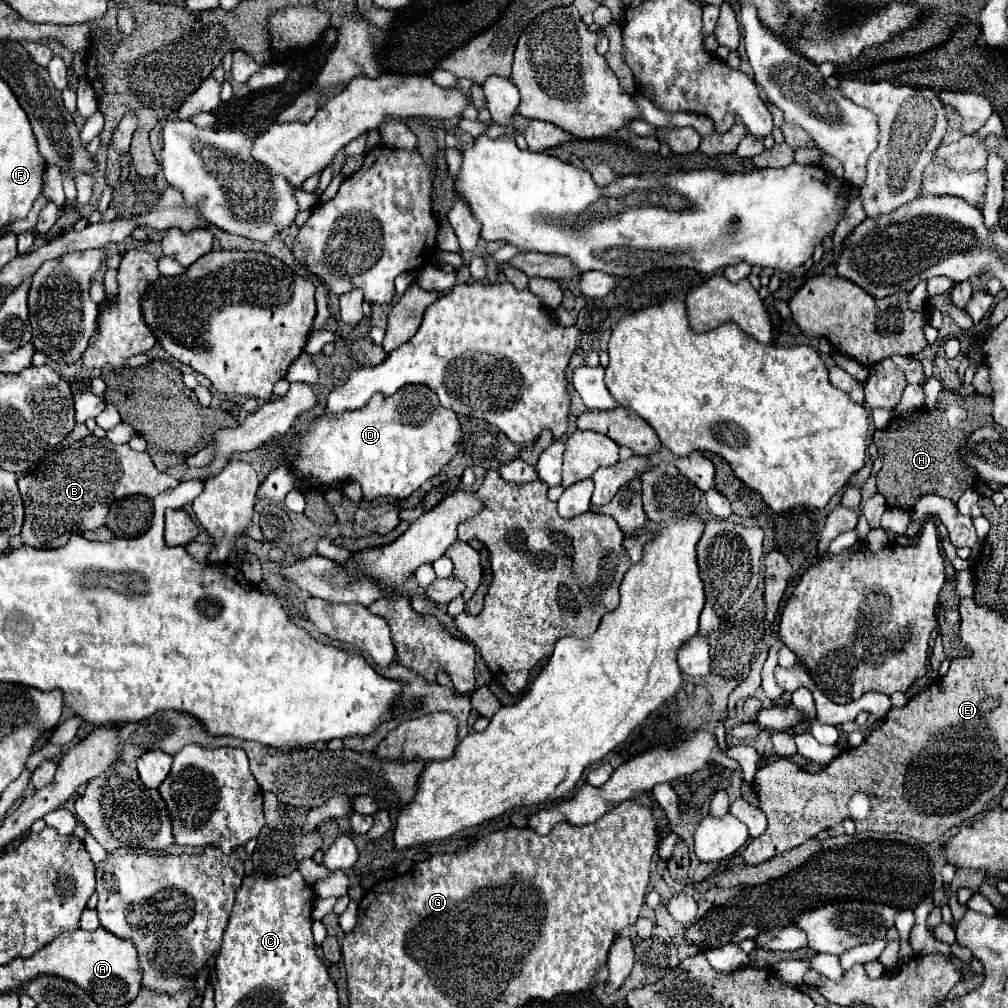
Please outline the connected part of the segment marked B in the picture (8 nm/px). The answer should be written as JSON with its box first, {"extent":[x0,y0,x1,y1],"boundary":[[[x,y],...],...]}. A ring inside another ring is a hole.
{"extent":[18,435,178,549],"boundary":[[[88,435],[70,447],[50,451],[44,459],[30,467],[26,477],[18,479],[26,511],[20,533],[22,543],[38,549],[62,547],[68,543],[70,535],[102,527],[114,499],[128,495],[146,495],[154,499],[162,491],[176,485],[178,481],[174,477],[160,473],[152,465],[146,451],[138,453],[128,445],[114,445],[108,437],[98,439]]]}

